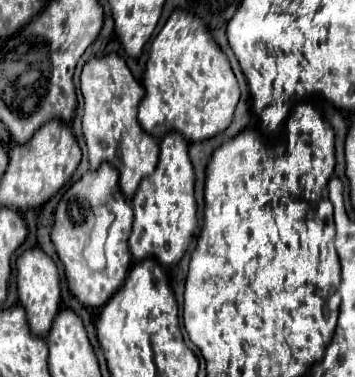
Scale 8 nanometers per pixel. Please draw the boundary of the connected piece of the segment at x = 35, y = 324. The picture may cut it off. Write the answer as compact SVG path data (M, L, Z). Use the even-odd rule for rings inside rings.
M32 247L16 259L16 269L18 269L16 275L18 301L28 313L28 323L32 331L38 333L40 337L46 337L46 333L50 331L50 321L54 319L54 313L58 313L60 309L60 279L56 263L40 247Z

